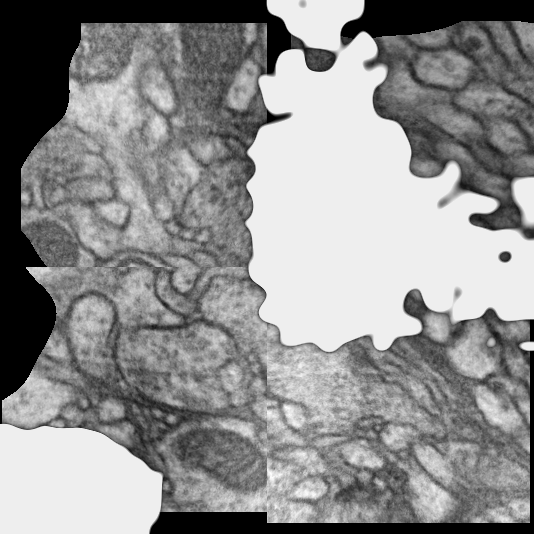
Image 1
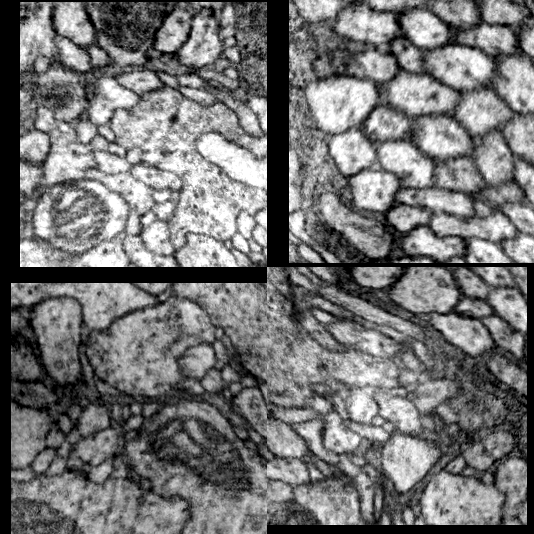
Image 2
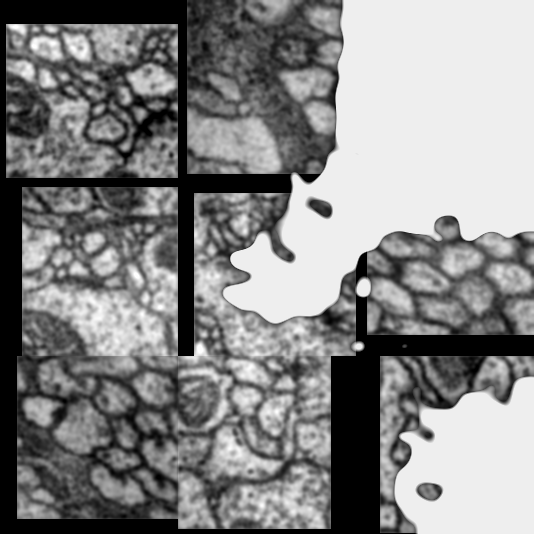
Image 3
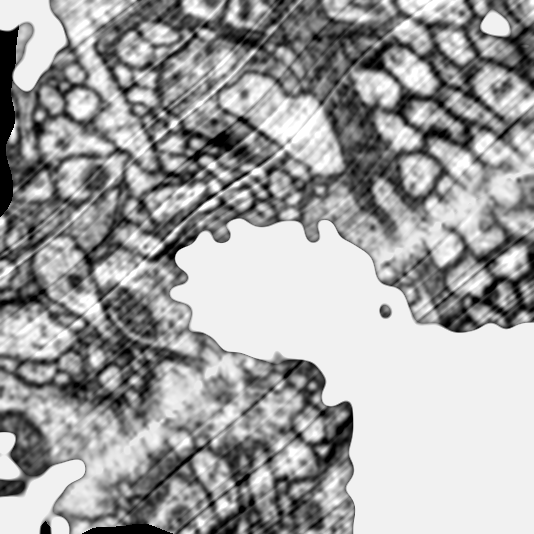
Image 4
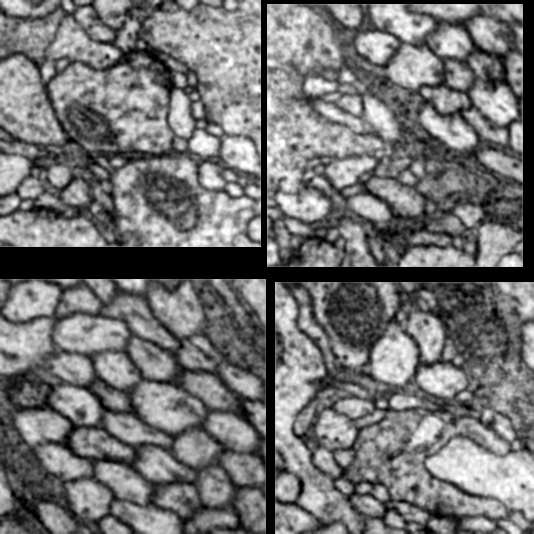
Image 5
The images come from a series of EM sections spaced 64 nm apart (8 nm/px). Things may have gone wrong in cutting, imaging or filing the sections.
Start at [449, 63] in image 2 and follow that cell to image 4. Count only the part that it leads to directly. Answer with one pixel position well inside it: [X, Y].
[511, 97]

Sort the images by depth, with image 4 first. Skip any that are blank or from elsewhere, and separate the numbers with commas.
4, 5, 3, 1, 2

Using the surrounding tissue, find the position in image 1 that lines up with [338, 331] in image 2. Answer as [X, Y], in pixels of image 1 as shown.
[389, 377]

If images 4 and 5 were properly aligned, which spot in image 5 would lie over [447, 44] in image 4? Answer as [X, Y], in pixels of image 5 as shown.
[117, 374]

